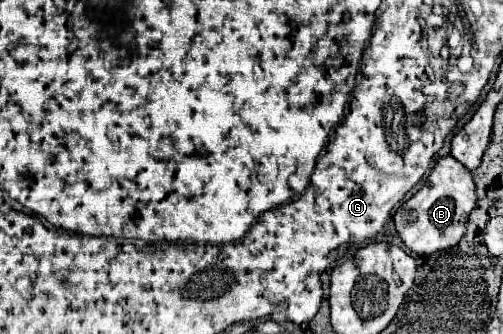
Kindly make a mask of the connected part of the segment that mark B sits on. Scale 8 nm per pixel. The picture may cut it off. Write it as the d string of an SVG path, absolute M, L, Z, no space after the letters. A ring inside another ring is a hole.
M452 155L442 157L432 169L428 181L416 191L406 203L402 203L394 215L396 231L402 243L418 253L430 255L454 247L466 233L466 221L470 211L476 207L476 185L472 173L458 163Z

